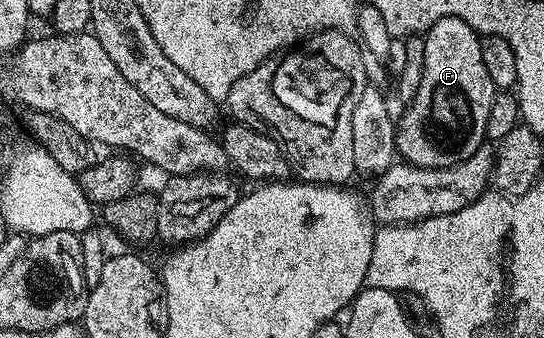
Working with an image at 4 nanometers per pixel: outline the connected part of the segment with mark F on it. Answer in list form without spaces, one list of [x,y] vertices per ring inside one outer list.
[[[443,18],[423,35],[424,63],[422,84],[411,102],[403,107],[404,115],[396,122],[396,152],[407,165],[422,168],[446,168],[474,156],[486,142],[486,120],[490,120],[490,104],[494,104],[497,88],[482,64],[481,35],[466,20]]]

